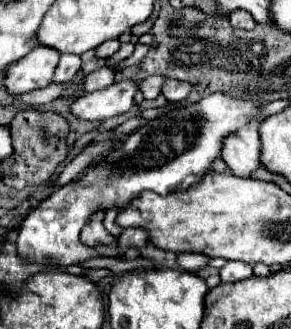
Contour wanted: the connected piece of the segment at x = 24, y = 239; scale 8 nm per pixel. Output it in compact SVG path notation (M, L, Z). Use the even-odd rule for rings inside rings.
M210 94L206 96L202 102L198 104L190 104L184 108L174 108L170 112L166 112L164 116L158 116L154 120L150 120L144 128L132 132L120 148L112 150L104 160L100 160L100 164L88 168L88 172L80 178L74 180L62 188L58 188L50 198L42 200L24 220L18 238L16 238L16 246L18 246L18 254L26 260L34 260L34 262L44 262L44 260L52 260L58 262L58 268L66 268L72 266L76 262L88 260L88 258L96 258L96 256L114 256L118 252L126 252L130 246L144 250L144 246L148 244L146 230L138 230L138 228L130 228L124 230L122 236L118 238L118 248L88 248L80 242L80 230L82 226L86 226L86 222L90 222L90 216L98 210L108 210L110 206L118 206L118 208L126 208L126 202L130 202L130 198L136 198L142 190L156 190L158 194L168 194L170 190L184 190L194 186L196 182L200 182L204 178L204 174L212 168L212 160L220 156L220 146L222 146L222 138L230 132L236 130L238 126L246 126L252 120L262 120L260 118L260 110L256 102L250 100L240 100L240 98L230 98L224 94Z

